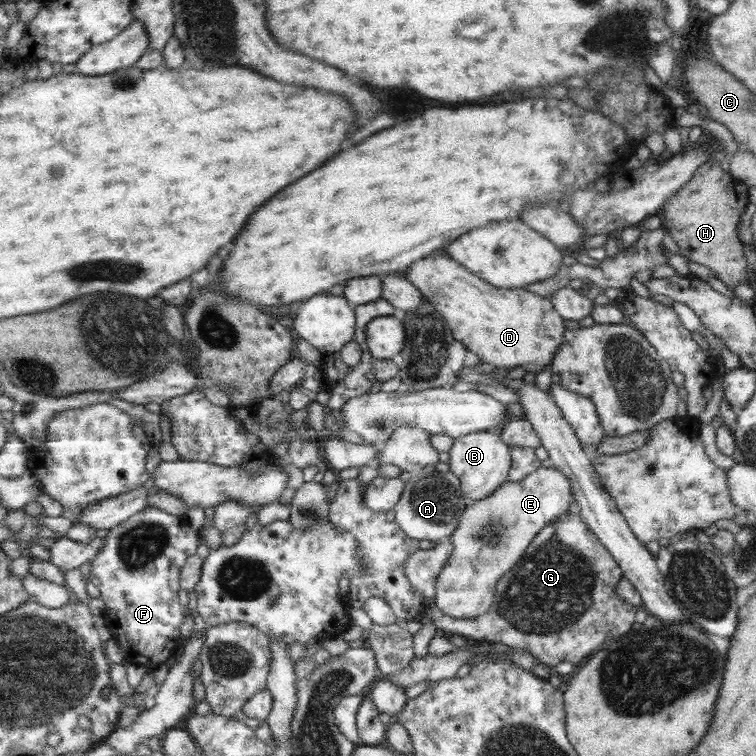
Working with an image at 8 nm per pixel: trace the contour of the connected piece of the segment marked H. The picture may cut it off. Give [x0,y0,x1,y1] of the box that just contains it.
[658,160,748,289]

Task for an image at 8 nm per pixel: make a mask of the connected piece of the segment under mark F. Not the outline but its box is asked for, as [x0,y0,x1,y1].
[90,506,199,668]

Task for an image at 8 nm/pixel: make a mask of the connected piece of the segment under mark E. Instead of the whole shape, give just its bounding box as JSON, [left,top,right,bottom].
[435,466,575,619]

